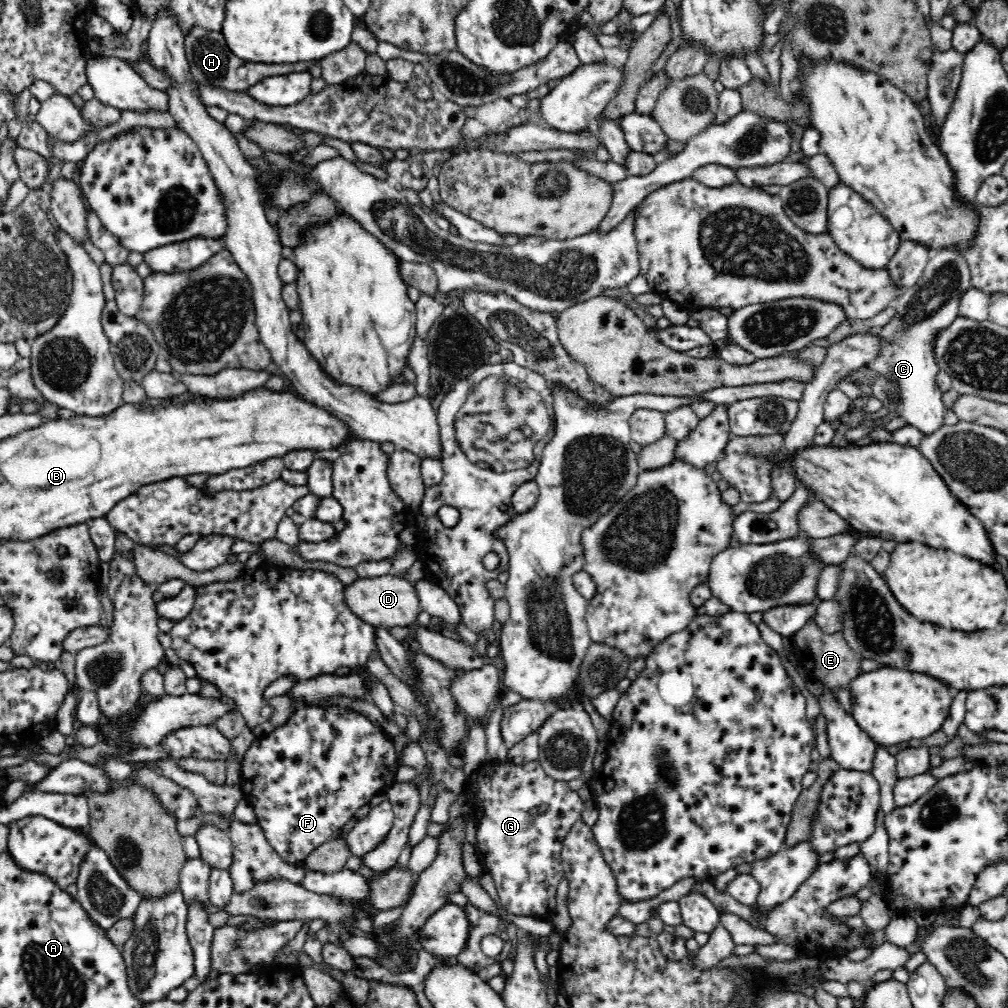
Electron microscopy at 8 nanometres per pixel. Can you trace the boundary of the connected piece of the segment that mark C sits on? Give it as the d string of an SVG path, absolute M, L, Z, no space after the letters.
M942 248L940 252L931 252L927 265L914 286L905 288L894 302L896 314L883 327L878 328L881 338L879 353L867 362L867 367L873 370L875 379L870 386L871 396L880 400L883 410L888 416L904 418L908 424L918 428L923 435L935 433L944 426L944 412L946 407L942 403L943 392L936 384L939 366L934 357L934 338L940 330L948 328L953 320L959 316L959 302L961 296L971 287L971 274L965 257L955 248Z

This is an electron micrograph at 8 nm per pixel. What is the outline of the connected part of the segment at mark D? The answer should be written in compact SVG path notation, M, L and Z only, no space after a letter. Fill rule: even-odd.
M395 573L356 579L349 586L345 586L344 601L356 616L375 628L408 627L417 622L418 613L422 611L415 584Z

